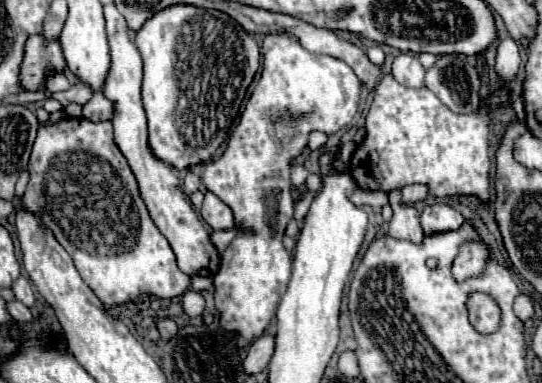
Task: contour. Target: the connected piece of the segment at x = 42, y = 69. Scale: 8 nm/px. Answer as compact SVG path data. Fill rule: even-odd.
M32 34L26 40L24 60L20 66L20 82L26 92L46 90L46 78L66 70L62 46L58 40L46 40L42 34Z

